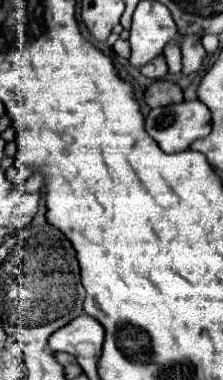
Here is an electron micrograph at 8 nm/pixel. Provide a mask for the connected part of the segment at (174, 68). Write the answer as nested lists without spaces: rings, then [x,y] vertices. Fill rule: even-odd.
[[[169,43],[165,47],[165,59],[167,59],[167,65],[169,65],[169,73],[171,75],[181,73],[181,51],[179,51],[179,45],[177,43]]]

